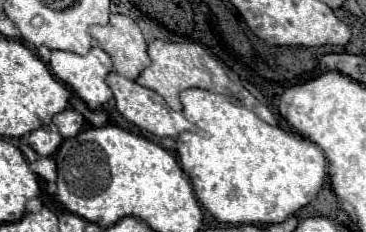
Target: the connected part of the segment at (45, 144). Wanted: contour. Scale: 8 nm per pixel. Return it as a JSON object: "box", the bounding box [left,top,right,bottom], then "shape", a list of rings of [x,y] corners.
{"box":[28,125,62,155],"shape":[[[54,125],[40,127],[30,133],[28,145],[38,153],[38,155],[54,155],[62,143],[62,135]]]}

